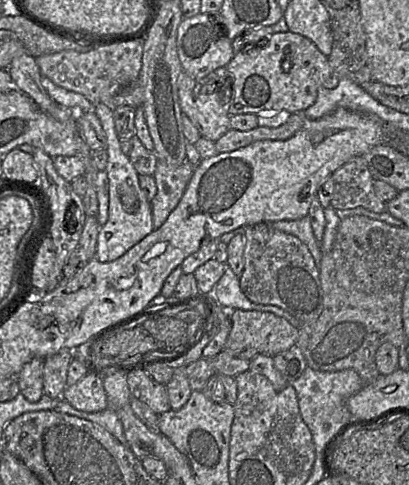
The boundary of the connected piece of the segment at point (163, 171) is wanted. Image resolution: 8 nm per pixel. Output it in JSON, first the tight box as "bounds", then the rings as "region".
{"bounds":[151,161,195,230],"region":[[[158,161],[154,173],[157,193],[151,201],[152,220],[154,230],[160,228],[170,213],[178,205],[195,167],[185,161],[181,165],[171,165],[166,161]]]}

